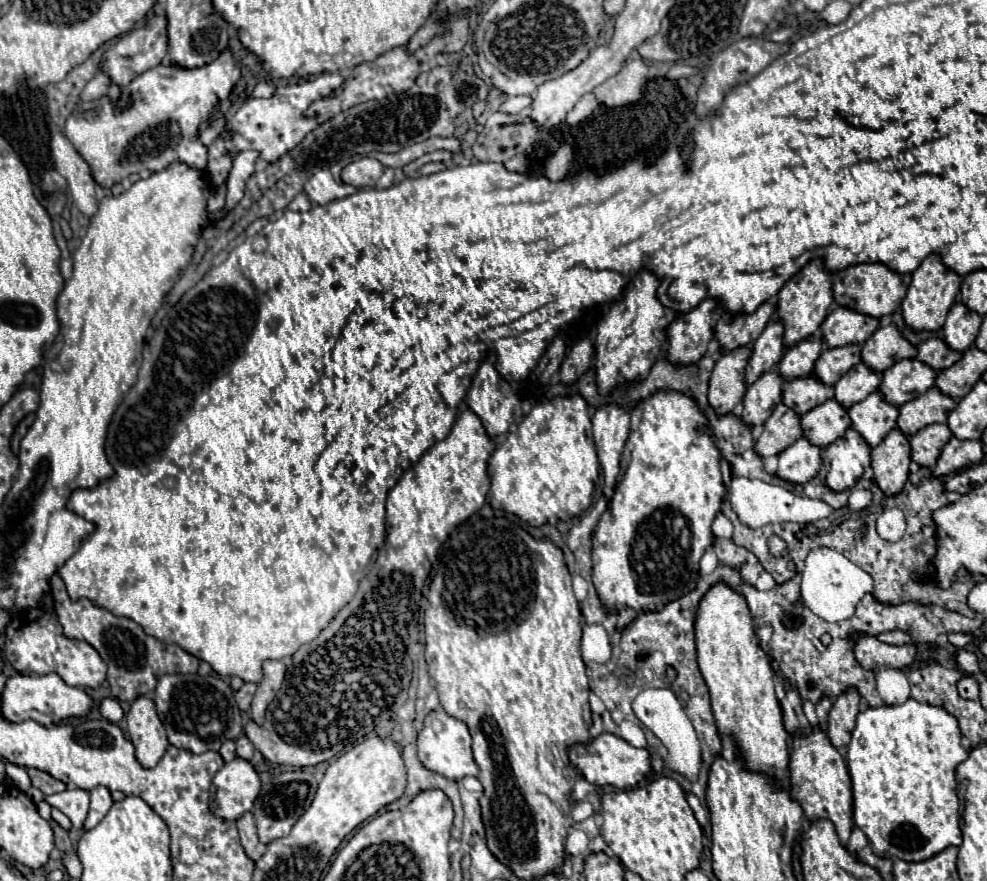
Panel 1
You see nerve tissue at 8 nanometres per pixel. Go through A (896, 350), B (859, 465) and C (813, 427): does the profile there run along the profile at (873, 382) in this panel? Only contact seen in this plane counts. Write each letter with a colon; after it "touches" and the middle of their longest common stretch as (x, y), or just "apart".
A: touches (870, 367)
B: apart
C: touches (840, 402)

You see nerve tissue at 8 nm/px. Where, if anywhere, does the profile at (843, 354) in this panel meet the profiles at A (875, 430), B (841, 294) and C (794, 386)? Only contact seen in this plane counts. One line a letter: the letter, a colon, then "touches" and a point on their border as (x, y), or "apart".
A: apart
B: apart
C: touches (821, 380)

